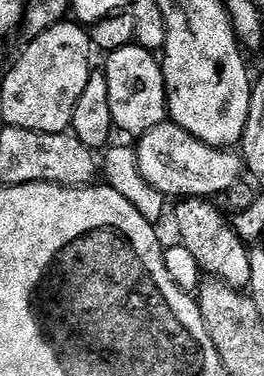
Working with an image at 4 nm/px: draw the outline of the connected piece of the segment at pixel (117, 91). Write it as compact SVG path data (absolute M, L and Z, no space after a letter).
M134 43L104 58L103 72L107 79L107 95L111 95L111 115L118 130L140 139L151 127L166 124L167 94L162 62Z

